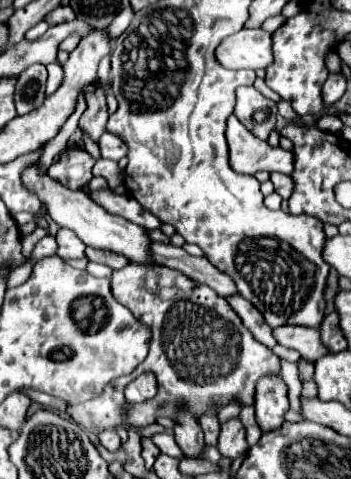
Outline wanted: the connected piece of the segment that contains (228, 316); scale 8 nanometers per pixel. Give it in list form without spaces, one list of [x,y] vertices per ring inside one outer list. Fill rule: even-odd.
[[[127,264],[123,270],[113,272],[111,276],[111,290],[123,306],[127,306],[135,318],[151,328],[151,346],[147,358],[127,376],[115,378],[115,382],[109,382],[105,386],[105,392],[99,398],[93,398],[91,402],[79,404],[79,406],[69,406],[67,412],[73,420],[77,420],[81,426],[85,426],[89,432],[99,434],[107,428],[117,428],[117,426],[149,426],[157,418],[177,418],[181,410],[189,410],[197,420],[211,410],[221,410],[223,406],[237,402],[241,406],[251,406],[255,398],[255,386],[259,378],[267,374],[281,374],[281,360],[261,342],[257,342],[251,332],[243,326],[241,318],[237,312],[229,306],[225,298],[219,298],[209,286],[197,284],[195,280],[187,278],[185,274],[171,270],[171,268],[149,268],[141,264]],[[143,372],[153,372],[157,376],[159,392],[155,398],[145,400],[141,404],[127,402],[123,396],[125,386],[137,378]]]

